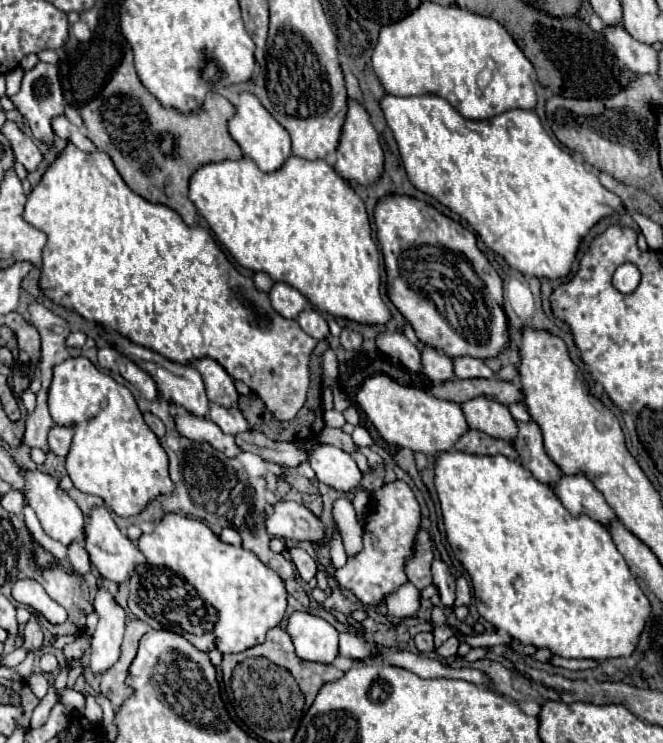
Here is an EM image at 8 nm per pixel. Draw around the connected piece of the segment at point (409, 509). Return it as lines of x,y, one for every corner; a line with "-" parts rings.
395,480
373,492
375,506
371,516
367,518
363,532
363,552
355,558
349,558
347,564
335,570
335,578
341,586
349,588
363,604
379,604
383,596
397,590
407,582
403,574
403,566
407,558
413,554
413,540
421,520
419,502
409,488
407,482

